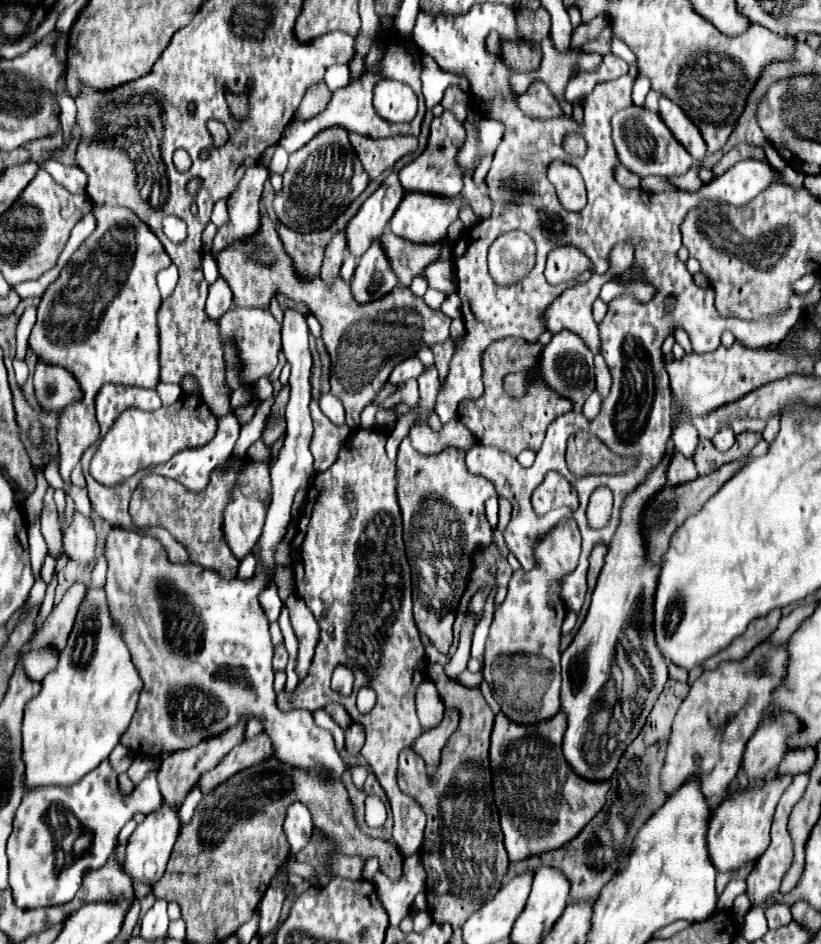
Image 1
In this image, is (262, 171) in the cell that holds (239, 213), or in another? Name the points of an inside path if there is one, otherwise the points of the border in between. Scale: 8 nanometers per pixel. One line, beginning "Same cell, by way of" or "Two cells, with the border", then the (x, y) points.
Same cell, by way of (243, 192)

